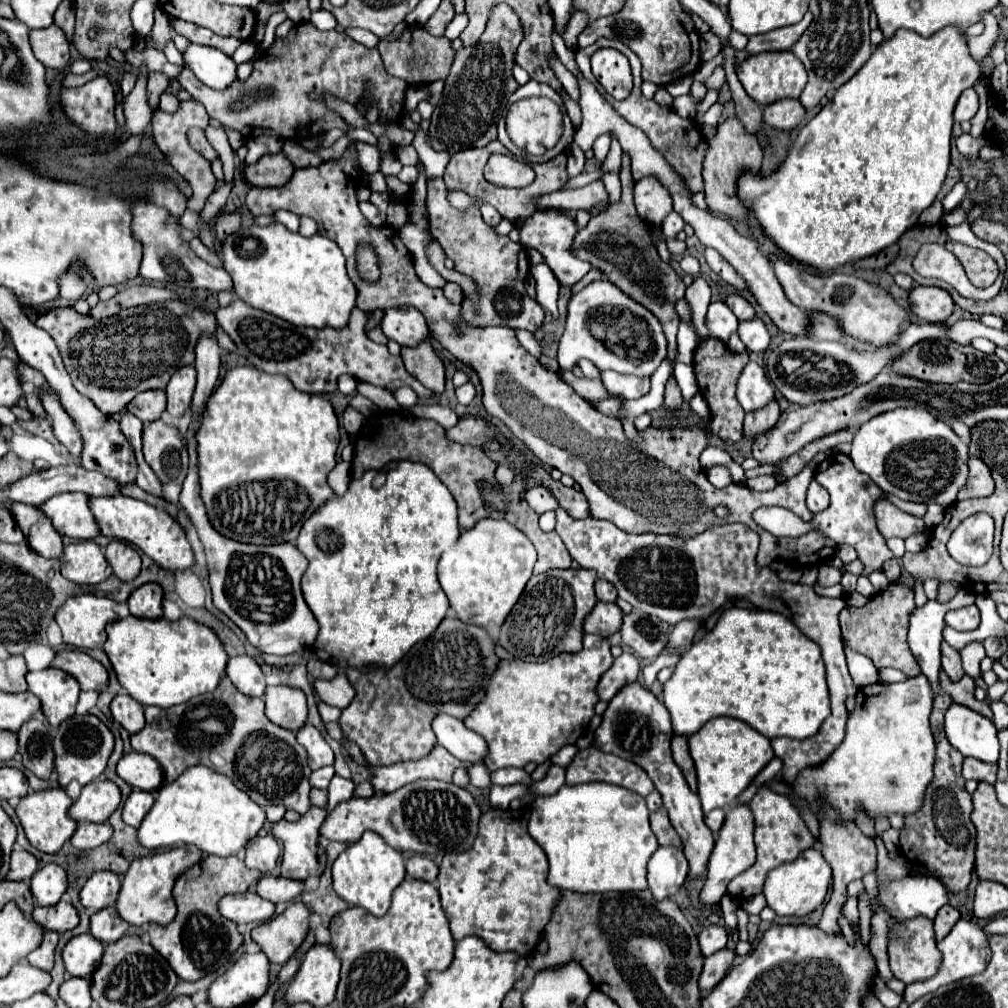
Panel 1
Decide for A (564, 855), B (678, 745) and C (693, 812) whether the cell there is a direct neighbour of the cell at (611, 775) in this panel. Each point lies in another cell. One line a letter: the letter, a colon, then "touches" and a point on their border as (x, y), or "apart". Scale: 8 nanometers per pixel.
A: touches (610, 783)
B: apart
C: touches (629, 760)

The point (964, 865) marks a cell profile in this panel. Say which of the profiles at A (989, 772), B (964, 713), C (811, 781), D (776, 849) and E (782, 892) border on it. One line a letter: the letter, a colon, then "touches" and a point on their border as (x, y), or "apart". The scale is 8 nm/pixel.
A: touches (961, 771)
B: touches (946, 736)
C: touches (933, 761)
D: apart
E: apart

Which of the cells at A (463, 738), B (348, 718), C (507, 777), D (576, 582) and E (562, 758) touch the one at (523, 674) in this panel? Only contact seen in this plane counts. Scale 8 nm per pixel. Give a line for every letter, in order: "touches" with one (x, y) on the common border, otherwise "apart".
A: touches (481, 736)
B: touches (485, 690)
C: touches (507, 767)
D: touches (554, 654)
E: touches (561, 747)

